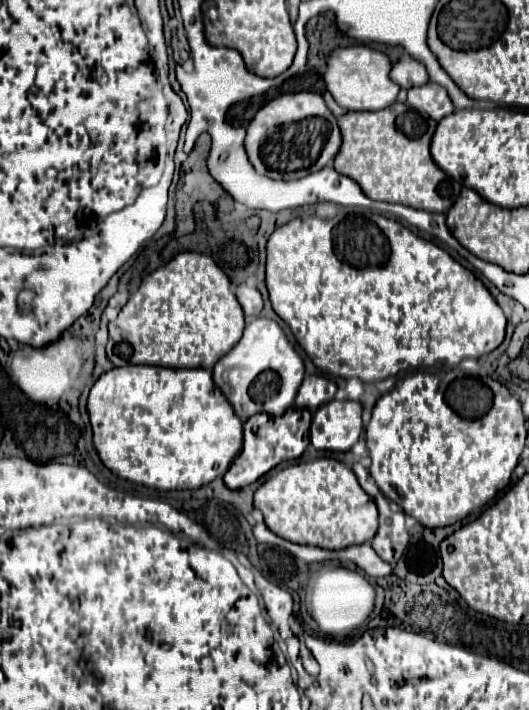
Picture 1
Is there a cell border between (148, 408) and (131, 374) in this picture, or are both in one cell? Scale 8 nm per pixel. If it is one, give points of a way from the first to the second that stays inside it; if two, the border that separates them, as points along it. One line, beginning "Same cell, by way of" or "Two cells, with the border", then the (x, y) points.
Same cell, by way of (144, 403), (139, 382)

